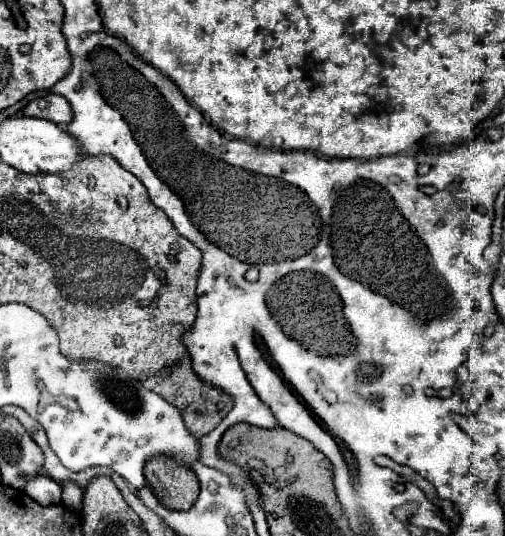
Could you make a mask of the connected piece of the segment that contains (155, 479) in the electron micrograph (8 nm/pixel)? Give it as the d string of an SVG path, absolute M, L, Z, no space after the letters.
M157 455L145 463L145 479L157 499L177 511L187 511L199 495L199 479L169 455Z

